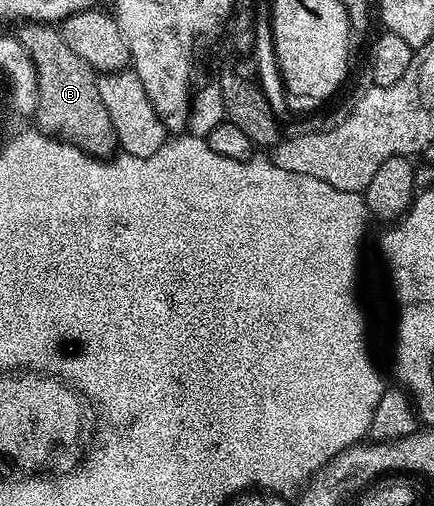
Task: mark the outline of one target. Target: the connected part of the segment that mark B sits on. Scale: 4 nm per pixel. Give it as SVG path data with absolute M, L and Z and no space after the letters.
M26 21L16 30L17 41L27 51L37 72L36 128L74 145L92 157L108 159L118 148L115 127L103 99L99 99L98 74L63 39L60 28L44 21Z

